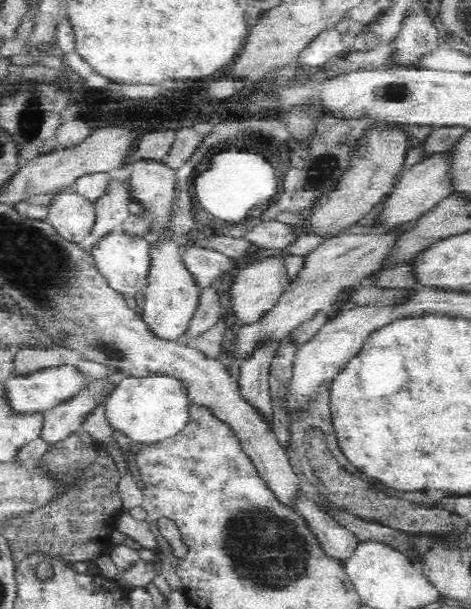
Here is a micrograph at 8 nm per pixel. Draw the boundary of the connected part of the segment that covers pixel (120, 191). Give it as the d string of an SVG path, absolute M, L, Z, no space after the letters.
M110 179L105 193L93 202L96 212L96 225L91 237L83 241L83 247L95 246L95 241L101 237L121 228L130 217L129 203L131 202L131 191L128 181L121 179Z

